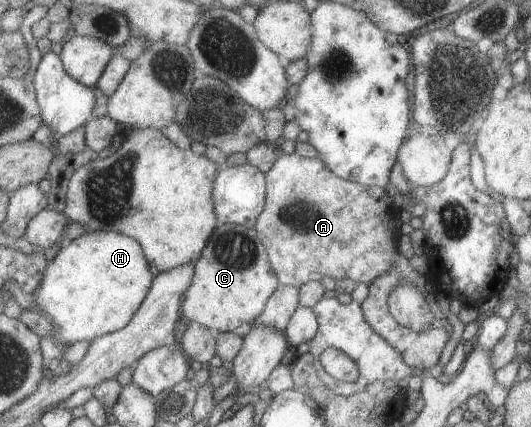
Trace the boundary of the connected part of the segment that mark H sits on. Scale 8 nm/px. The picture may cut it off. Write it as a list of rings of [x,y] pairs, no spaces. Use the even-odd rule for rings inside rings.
[[[86,230],[80,237],[65,243],[49,262],[41,288],[33,295],[33,305],[36,307],[24,310],[19,320],[27,323],[39,336],[52,335],[63,345],[75,344],[80,340],[91,343],[97,337],[125,328],[133,320],[148,297],[155,277],[149,268],[144,246],[141,246],[136,238],[115,231]]]

